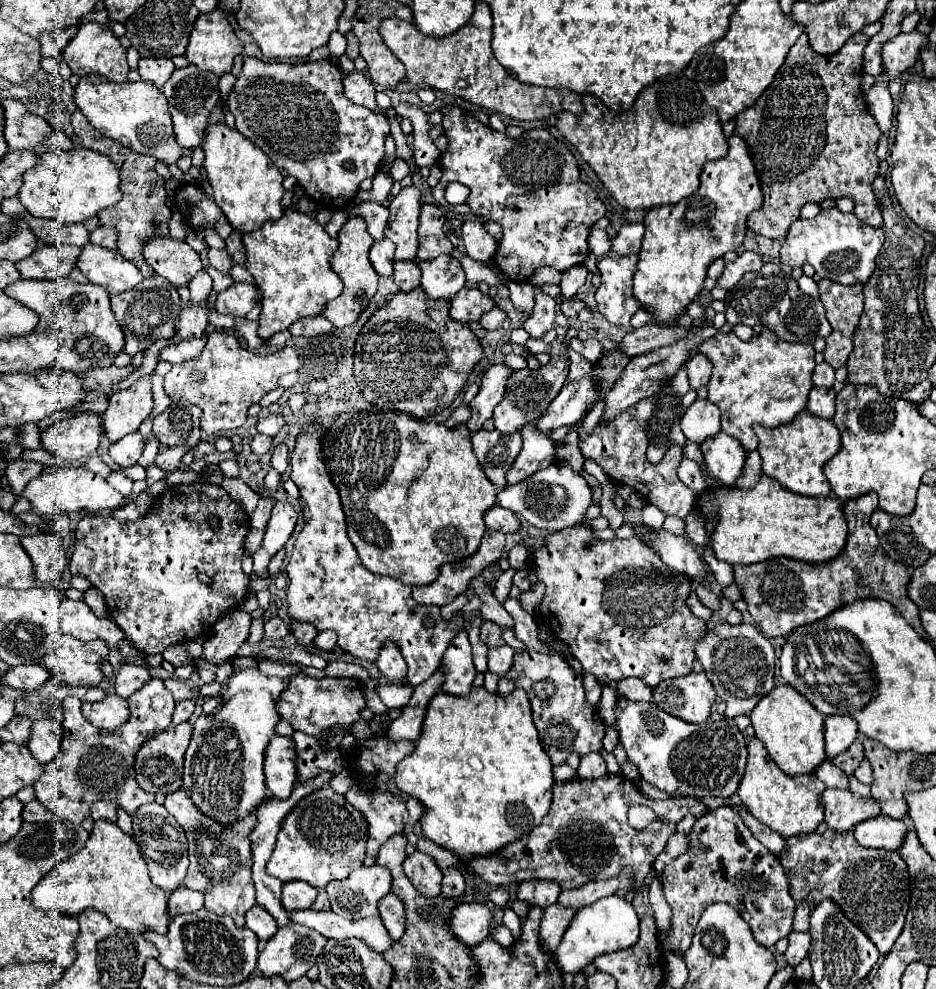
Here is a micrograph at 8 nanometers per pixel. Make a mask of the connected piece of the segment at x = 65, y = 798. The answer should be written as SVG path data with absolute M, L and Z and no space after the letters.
M151 678L139 692L135 692L129 698L129 720L109 732L97 730L83 718L81 700L77 696L67 696L61 706L65 714L65 736L59 756L43 766L41 778L33 784L35 798L53 814L69 818L73 824L81 824L89 816L95 800L117 802L129 816L133 816L141 804L153 802L155 796L139 788L133 762L135 752L139 752L143 742L159 732L165 732L171 724L175 700L165 688L163 680Z

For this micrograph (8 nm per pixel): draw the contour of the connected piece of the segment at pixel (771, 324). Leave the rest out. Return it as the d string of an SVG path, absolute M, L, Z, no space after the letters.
M763 264L761 270L749 272L743 280L727 292L725 298L727 306L727 322L737 326L755 326L761 322L765 328L773 330L781 340L787 342L815 342L815 338L827 338L831 334L831 324L825 318L823 304L813 300L811 296L803 294L793 278L779 264Z

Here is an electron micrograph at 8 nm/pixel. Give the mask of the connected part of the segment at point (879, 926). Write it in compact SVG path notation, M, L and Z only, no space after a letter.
M831 828L825 834L791 836L785 844L783 856L777 856L777 860L785 868L795 904L807 902L809 906L817 906L821 900L833 900L881 954L891 952L903 928L911 896L907 864L899 852L863 848L855 842L853 832L833 832Z

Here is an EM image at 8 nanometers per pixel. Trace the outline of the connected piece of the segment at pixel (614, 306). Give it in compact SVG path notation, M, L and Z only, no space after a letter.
M637 254L633 256L605 256L597 262L601 272L601 286L595 292L597 310L617 326L629 324L641 304L633 298L633 274Z

